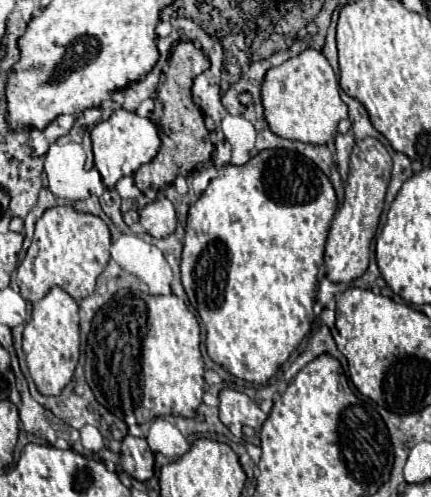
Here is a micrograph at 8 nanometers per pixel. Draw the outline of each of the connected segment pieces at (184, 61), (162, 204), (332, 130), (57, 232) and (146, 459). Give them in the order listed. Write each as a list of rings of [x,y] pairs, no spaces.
[[[184,40],[184,42],[178,42],[174,48],[172,48],[172,54],[170,54],[170,62],[168,62],[168,70],[164,74],[164,84],[158,86],[158,96],[154,98],[154,110],[152,110],[152,116],[150,120],[162,130],[168,130],[170,134],[160,134],[160,140],[162,140],[162,146],[160,146],[160,152],[158,156],[144,164],[136,174],[134,174],[134,182],[136,186],[146,192],[148,188],[158,192],[162,188],[166,188],[168,184],[174,182],[176,176],[188,176],[196,166],[200,164],[206,164],[212,156],[212,142],[210,142],[210,132],[206,130],[204,126],[204,118],[200,114],[200,110],[196,108],[196,104],[192,102],[192,94],[190,94],[190,88],[192,88],[192,80],[196,78],[196,52],[202,52],[198,50],[192,42]]]
[[[158,198],[140,210],[140,224],[154,238],[166,238],[176,228],[174,206],[168,198]]]
[[[306,48],[302,54],[270,68],[260,86],[260,100],[264,118],[276,136],[306,144],[328,144],[338,134],[338,122],[348,118],[348,106],[338,94],[334,70],[326,56],[314,48]]]
[[[54,206],[44,210],[36,222],[36,232],[26,258],[18,268],[20,294],[32,304],[42,300],[54,286],[64,288],[76,302],[90,296],[96,278],[110,260],[110,244],[110,230],[102,218],[78,212],[72,206]]]
[[[124,436],[122,450],[120,450],[120,464],[124,472],[128,472],[136,480],[148,480],[154,474],[154,454],[148,448],[145,438]]]

